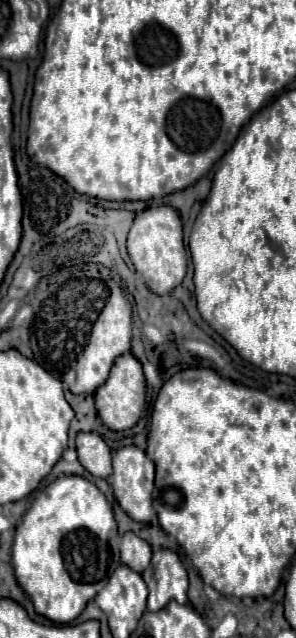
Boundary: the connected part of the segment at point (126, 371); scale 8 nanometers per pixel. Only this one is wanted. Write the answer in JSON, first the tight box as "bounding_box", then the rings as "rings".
{"bounding_box":[95,353,147,431],"rings":[[[123,353],[121,357],[117,357],[109,373],[109,379],[95,391],[95,405],[103,425],[113,431],[123,431],[133,427],[139,421],[141,411],[145,407],[145,395],[147,395],[145,389],[147,385],[145,385],[145,375],[139,359],[133,353]]]}

